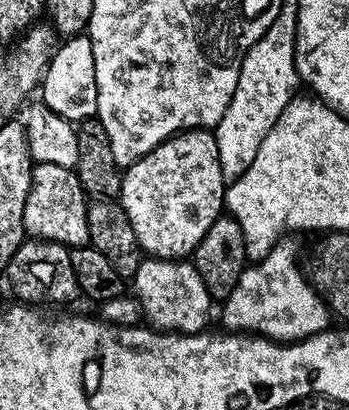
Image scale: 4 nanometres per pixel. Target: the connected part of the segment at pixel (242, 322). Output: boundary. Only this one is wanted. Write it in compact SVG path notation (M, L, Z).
M280 241L266 257L244 267L233 293L222 300L223 323L228 332L250 333L277 343L298 343L332 326L333 312L310 278L295 264L295 247Z

